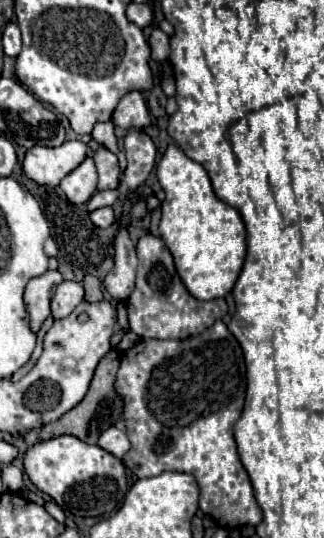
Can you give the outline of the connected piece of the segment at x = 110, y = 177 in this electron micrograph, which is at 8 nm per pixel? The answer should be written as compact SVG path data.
M101 145L93 153L93 161L95 161L97 173L99 173L99 185L97 185L97 189L113 189L113 187L117 187L121 169L117 165L115 153L111 153L107 147Z

